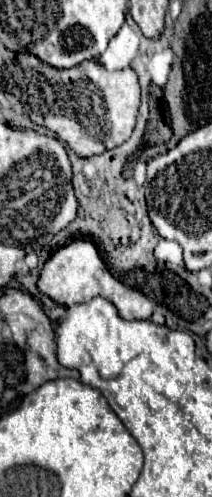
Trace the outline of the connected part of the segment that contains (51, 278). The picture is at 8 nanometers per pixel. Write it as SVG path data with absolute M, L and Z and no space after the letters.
M86 238L74 240L66 246L62 246L56 254L52 254L50 260L42 268L36 286L42 294L46 294L48 298L52 298L56 304L60 304L64 308L84 304L96 296L102 296L102 298L110 300L116 306L118 314L122 314L122 318L126 318L126 320L148 320L156 308L156 304L152 300L148 300L142 292L132 290L132 288L124 286L120 280L116 280L110 274L110 270L106 268L106 264L102 262L96 246Z

